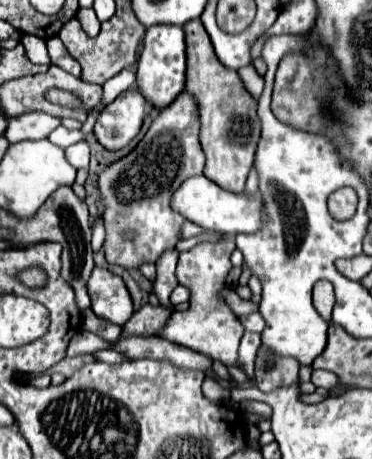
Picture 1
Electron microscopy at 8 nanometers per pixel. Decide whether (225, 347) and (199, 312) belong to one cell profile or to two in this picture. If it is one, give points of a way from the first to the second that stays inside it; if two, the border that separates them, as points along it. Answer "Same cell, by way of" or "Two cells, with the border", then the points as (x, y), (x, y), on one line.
Same cell, by way of (210, 340)

